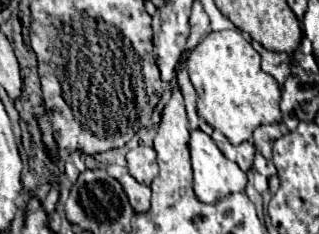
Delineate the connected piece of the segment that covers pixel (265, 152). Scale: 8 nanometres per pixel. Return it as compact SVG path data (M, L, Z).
M268 124L268 126L260 126L256 128L254 132L254 146L256 150L264 156L264 158L272 158L272 144L276 138L280 138L282 132L280 132L279 124Z

